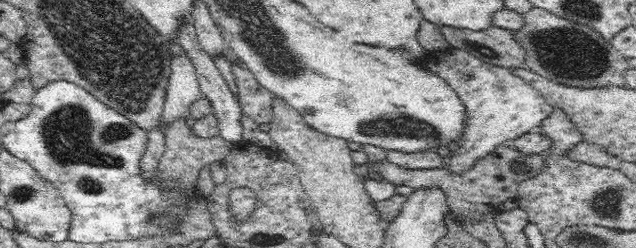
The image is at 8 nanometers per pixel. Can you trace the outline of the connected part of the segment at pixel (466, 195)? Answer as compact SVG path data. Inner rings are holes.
M509 142L494 147L490 153L478 157L470 169L464 169L458 173L446 165L436 169L408 169L390 163L384 158L376 165L369 164L368 168L377 171L380 177L396 186L406 185L406 187L411 187L414 190L420 188L442 190L446 194L449 211L455 218L460 215L468 215L468 212L469 215L480 214L481 218L482 213L490 211L494 214L503 202L514 199L521 182L540 175L547 165L546 161L550 153L552 153L550 147L536 153L522 153Z

